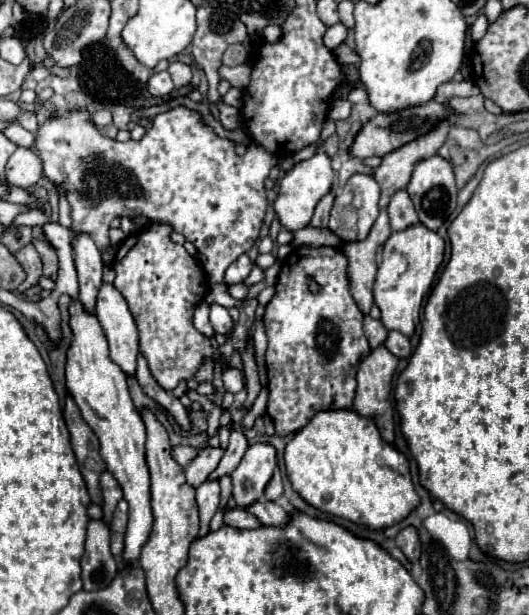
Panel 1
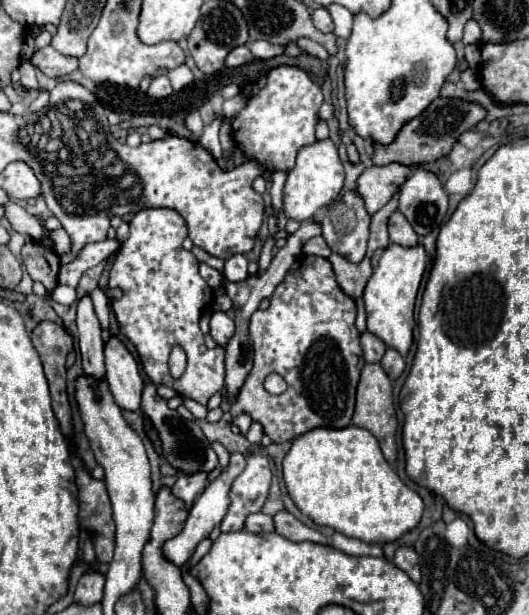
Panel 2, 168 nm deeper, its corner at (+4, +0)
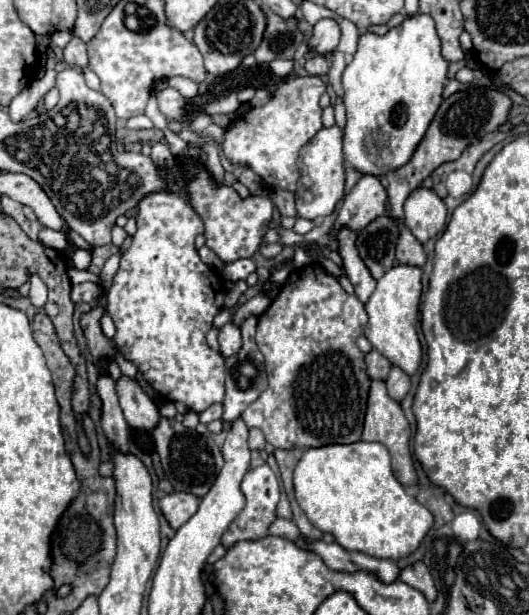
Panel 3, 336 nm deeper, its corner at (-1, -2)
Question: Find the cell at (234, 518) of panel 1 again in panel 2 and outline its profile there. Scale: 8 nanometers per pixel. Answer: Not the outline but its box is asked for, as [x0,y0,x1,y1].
[245,512,273,532]

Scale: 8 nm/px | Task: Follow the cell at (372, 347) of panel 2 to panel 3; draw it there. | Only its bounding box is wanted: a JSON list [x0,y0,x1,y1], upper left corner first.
[366,350,392,380]

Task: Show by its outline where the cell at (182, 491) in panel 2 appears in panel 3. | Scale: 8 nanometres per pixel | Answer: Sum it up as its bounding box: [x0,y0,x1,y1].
[158,492,200,530]

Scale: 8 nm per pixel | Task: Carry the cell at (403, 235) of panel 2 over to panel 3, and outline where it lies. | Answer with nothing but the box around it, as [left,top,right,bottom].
[396,228,426,268]

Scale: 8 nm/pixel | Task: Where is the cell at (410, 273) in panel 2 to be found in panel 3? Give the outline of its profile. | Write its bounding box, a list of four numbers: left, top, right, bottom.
[364,266,422,376]

